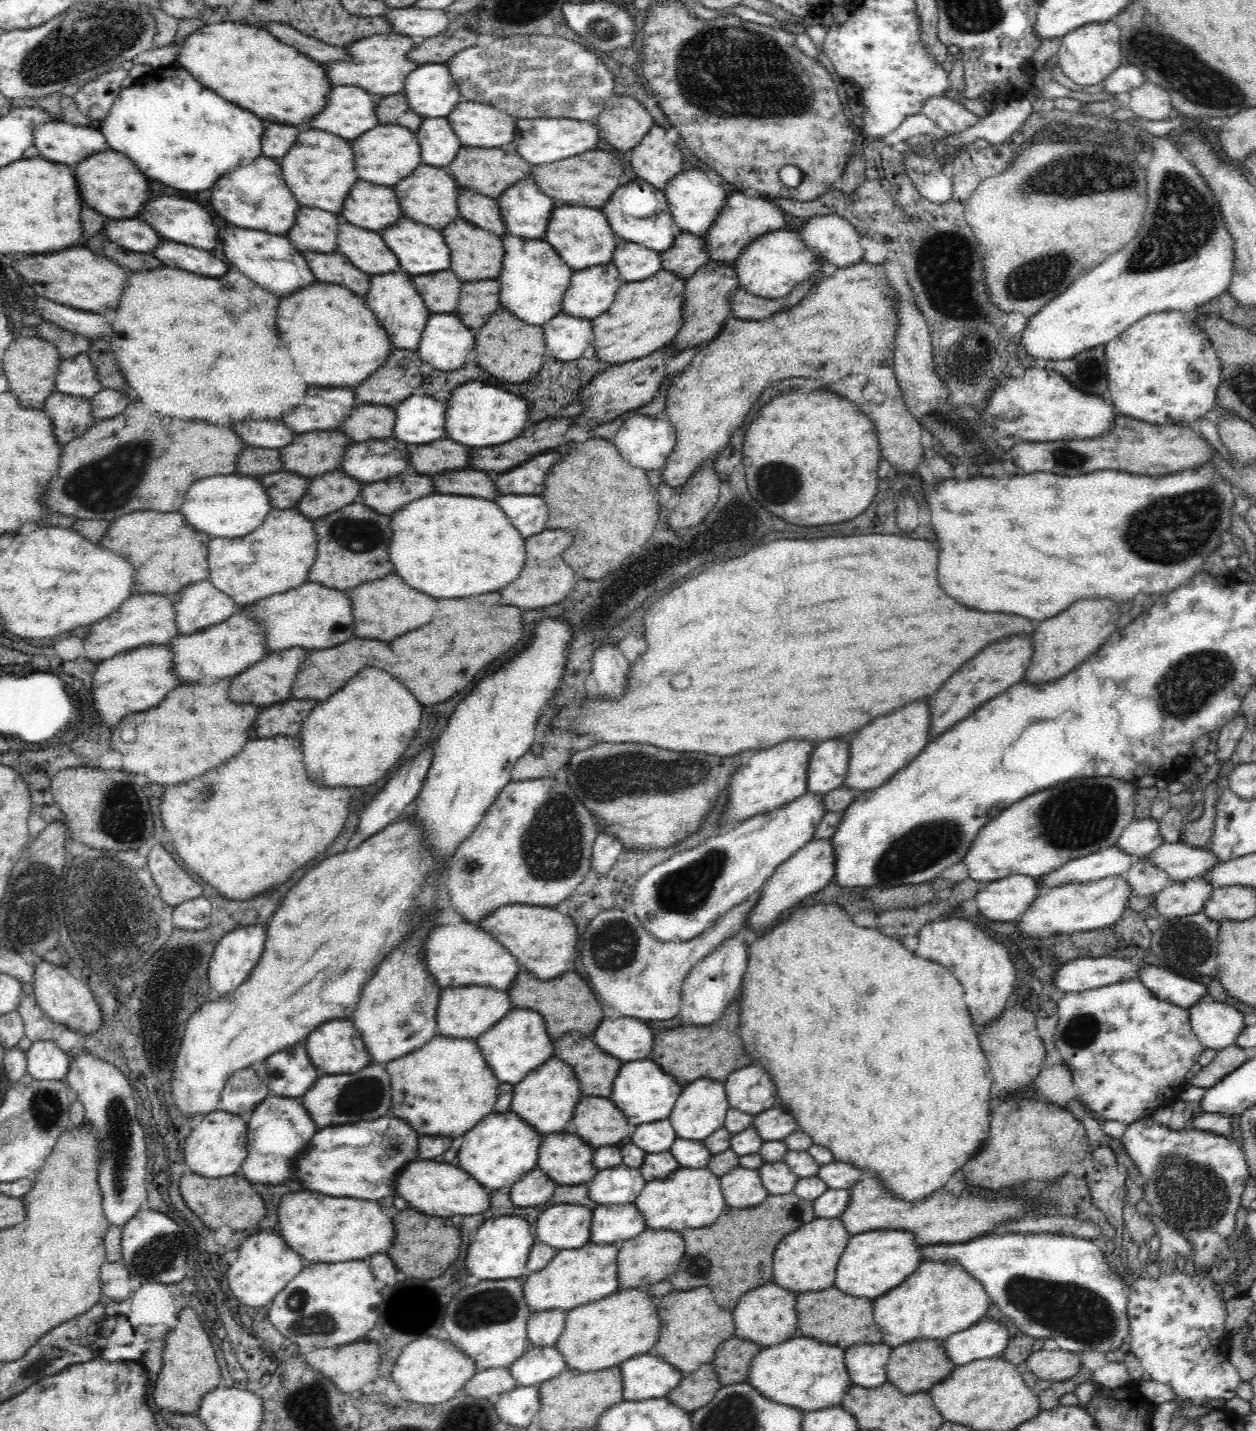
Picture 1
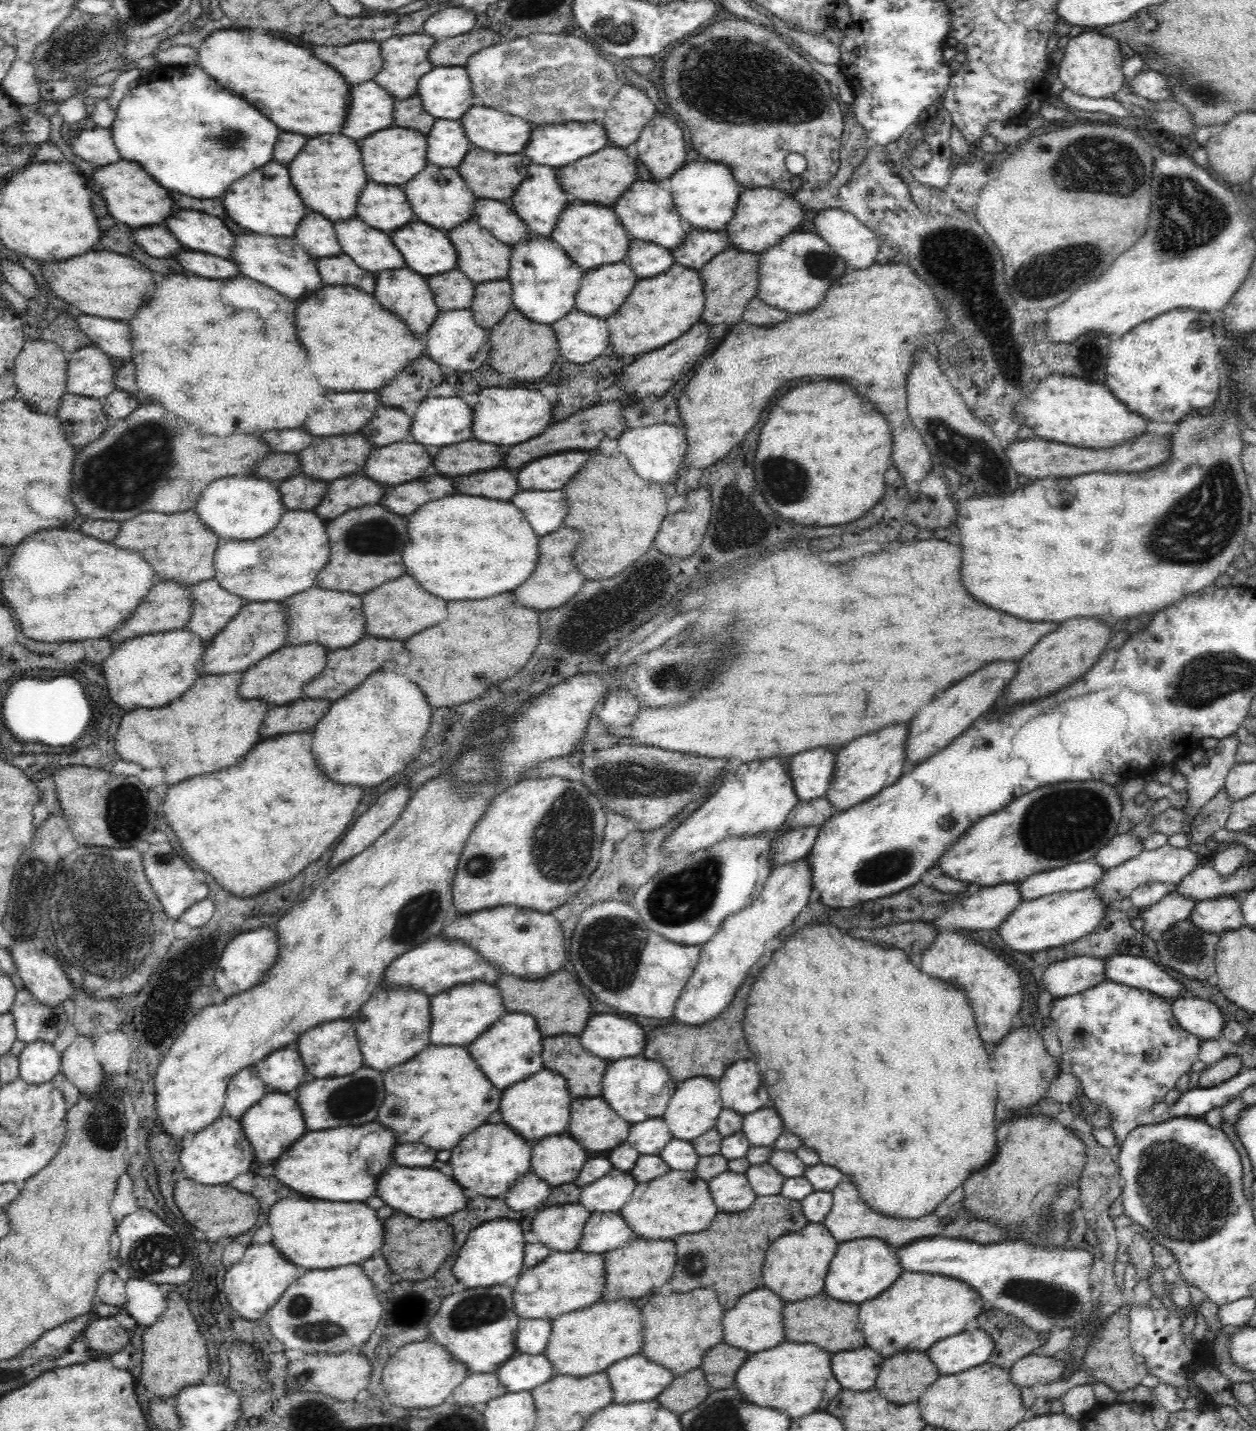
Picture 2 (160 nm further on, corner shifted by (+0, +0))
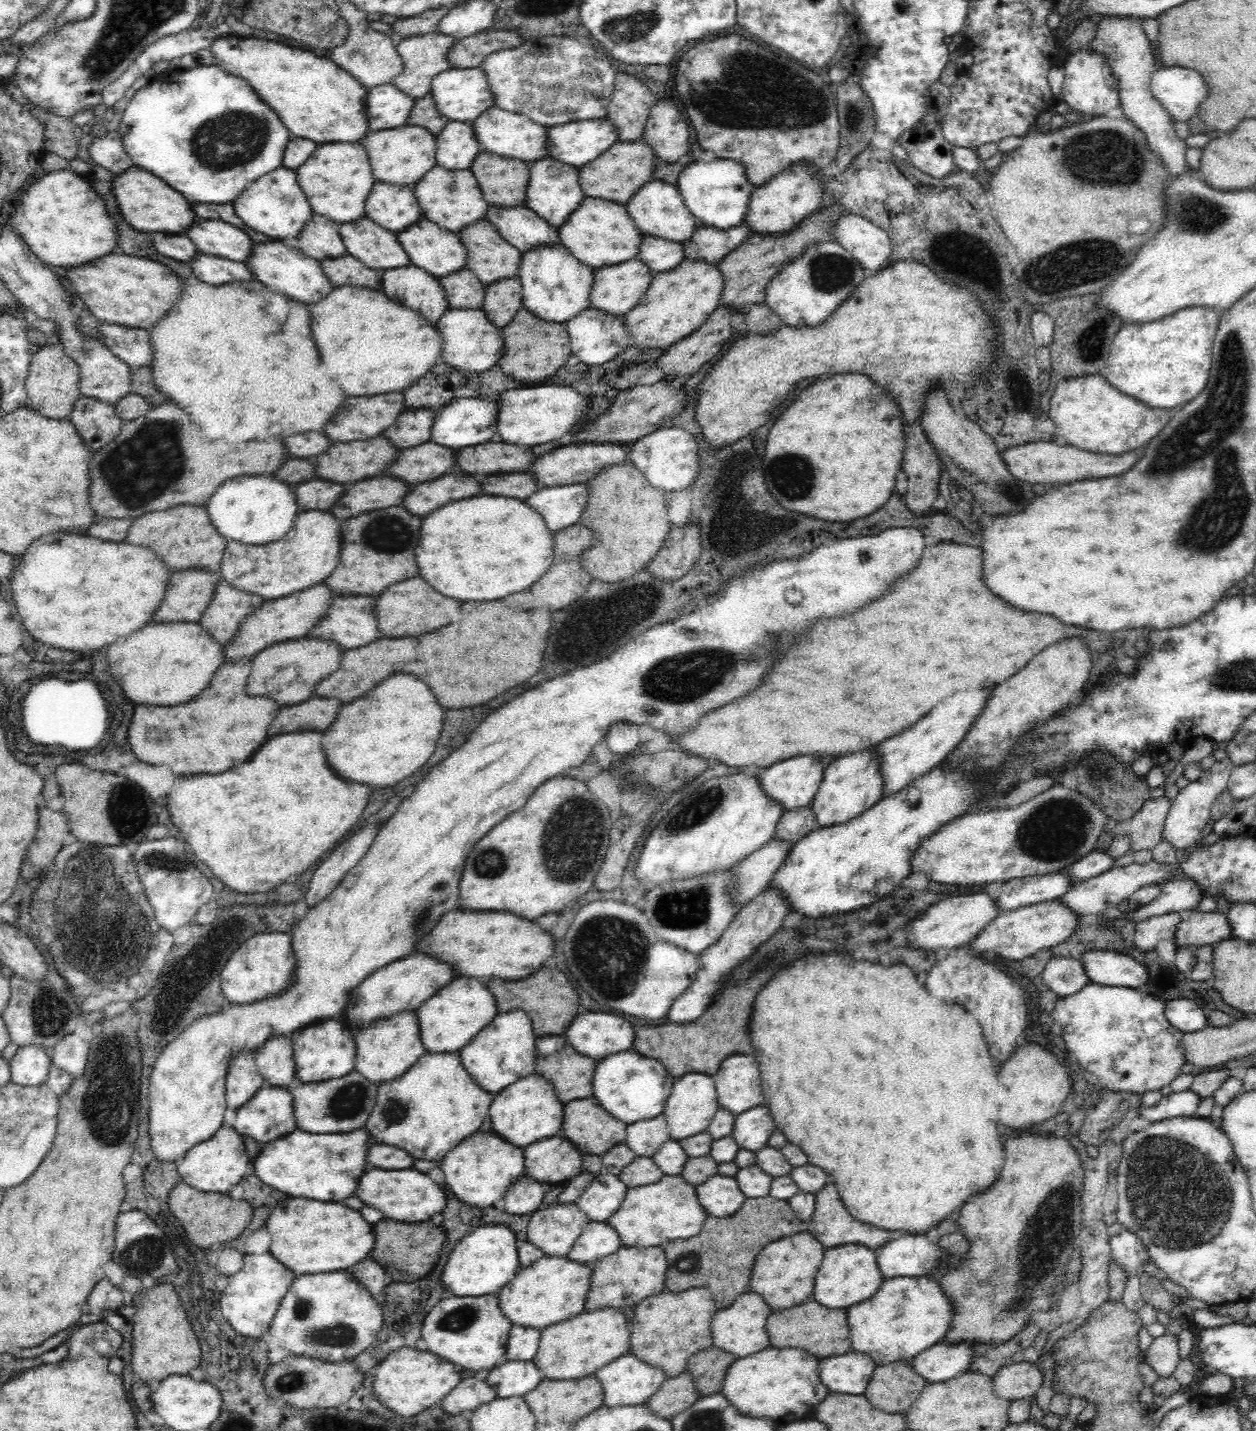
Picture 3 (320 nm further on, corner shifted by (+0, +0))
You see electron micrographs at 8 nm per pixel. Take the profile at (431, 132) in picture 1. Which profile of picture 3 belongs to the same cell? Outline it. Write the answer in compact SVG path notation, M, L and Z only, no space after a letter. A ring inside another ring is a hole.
M450 121L436 137L437 165L447 170L468 170L481 152L473 123Z

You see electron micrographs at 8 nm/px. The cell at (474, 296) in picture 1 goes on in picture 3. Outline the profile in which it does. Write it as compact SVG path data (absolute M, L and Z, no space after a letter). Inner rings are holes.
M520 277L499 280L487 285L482 311L500 329L512 322L523 307L523 288Z

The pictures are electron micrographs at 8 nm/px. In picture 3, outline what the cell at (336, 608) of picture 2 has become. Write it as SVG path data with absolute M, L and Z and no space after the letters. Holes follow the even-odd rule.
M356 596L356 598L332 598L332 606L322 618L322 622L308 632L308 636L316 638L326 638L338 642L342 648L356 648L356 646L366 646L378 638L378 628L376 628L376 616L374 616L374 606L376 598L368 596Z

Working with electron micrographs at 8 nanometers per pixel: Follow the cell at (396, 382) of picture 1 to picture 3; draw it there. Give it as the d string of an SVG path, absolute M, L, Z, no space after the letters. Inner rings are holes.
M437 364L427 375L403 392L405 403L413 410L436 410L456 398L456 391L466 386L468 377L469 374L449 364Z

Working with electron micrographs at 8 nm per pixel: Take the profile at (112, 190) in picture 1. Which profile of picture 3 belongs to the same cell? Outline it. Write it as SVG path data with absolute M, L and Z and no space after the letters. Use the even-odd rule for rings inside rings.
M134 167L116 175L111 181L116 206L122 212L122 218L140 232L164 232L164 234L182 234L194 224L194 210L186 198L168 186L164 180Z

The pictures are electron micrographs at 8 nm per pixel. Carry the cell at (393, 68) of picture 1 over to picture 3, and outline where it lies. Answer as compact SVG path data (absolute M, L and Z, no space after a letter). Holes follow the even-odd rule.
M439 33L414 36L414 38L406 38L404 42L398 43L396 49L398 49L400 58L404 60L404 72L393 80L396 88L403 90L404 94L412 97L414 100L431 94L432 79L437 74L454 69L452 63L448 61L448 52L456 46L456 43L456 39Z

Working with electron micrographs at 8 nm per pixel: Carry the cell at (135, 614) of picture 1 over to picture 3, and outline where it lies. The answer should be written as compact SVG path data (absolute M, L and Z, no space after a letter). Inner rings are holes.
M186 568L184 571L176 571L168 582L168 592L154 616L156 622L196 622L202 618L203 612L211 604L215 586L224 581L219 572L210 573L204 568Z

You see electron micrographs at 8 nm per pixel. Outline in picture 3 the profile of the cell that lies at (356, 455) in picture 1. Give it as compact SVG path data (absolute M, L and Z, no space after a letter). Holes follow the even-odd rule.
M430 440L411 449L401 449L391 467L384 470L385 476L400 478L415 485L443 477L457 470L457 449L440 446Z

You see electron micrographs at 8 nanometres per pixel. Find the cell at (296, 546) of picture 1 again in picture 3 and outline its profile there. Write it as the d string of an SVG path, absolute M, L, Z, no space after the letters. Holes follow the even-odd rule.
M303 511L286 536L262 546L230 541L224 551L219 573L234 588L257 594L266 601L278 599L314 584L324 582L340 564L340 527L342 521L328 511Z

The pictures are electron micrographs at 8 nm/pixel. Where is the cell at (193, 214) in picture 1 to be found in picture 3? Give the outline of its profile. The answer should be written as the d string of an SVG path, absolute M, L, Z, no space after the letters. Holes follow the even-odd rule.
M198 218L198 224L194 224L186 234L200 252L234 262L246 263L254 248L252 240L242 230L222 220Z

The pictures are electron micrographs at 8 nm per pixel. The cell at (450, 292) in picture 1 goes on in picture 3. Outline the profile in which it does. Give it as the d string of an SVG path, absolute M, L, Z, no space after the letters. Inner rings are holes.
M460 270L440 280L450 309L478 310L482 309L485 299L486 285L472 272Z

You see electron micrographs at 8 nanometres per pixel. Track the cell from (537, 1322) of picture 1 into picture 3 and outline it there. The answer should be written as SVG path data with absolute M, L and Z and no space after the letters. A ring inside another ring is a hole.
M511 1326L506 1342L506 1358L508 1361L531 1361L538 1348L540 1329L524 1326Z

